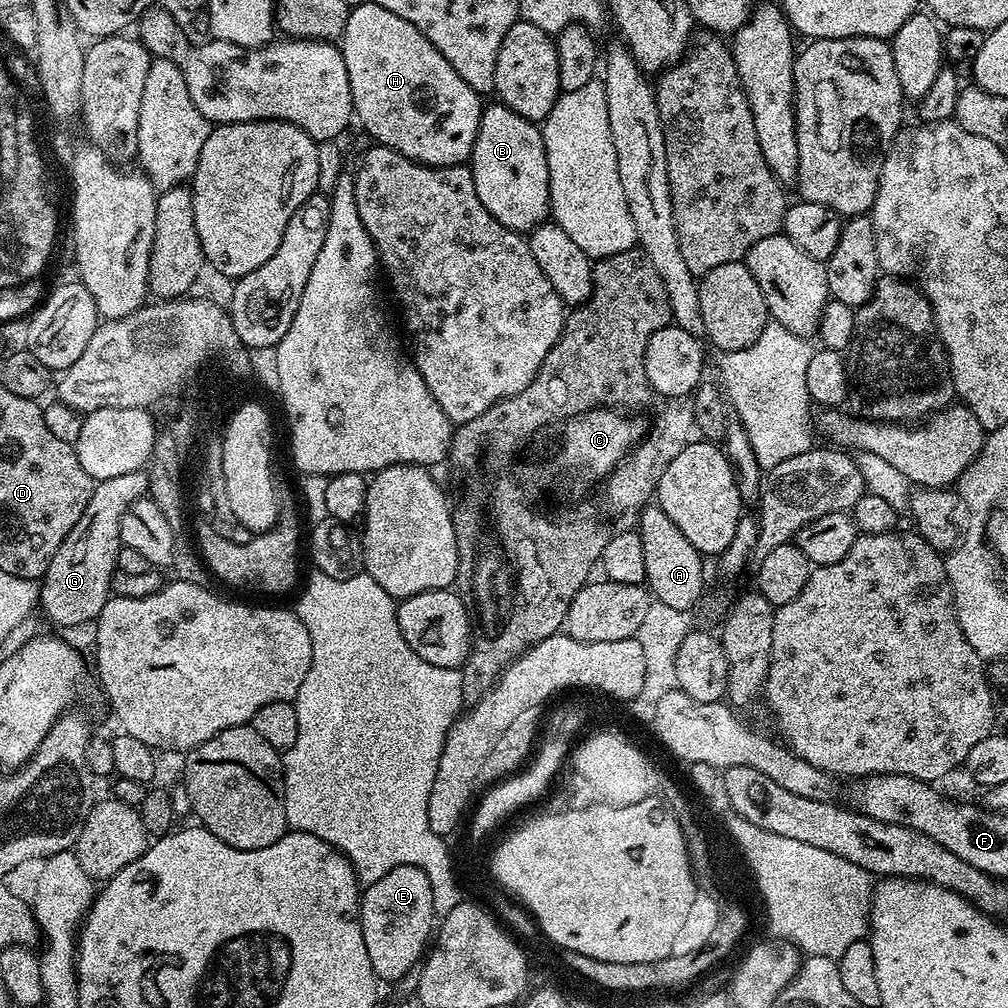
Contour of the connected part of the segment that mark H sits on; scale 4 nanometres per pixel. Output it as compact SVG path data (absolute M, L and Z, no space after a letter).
M374 2L360 4L351 9L342 37L342 51L346 62L346 74L350 74L350 94L355 119L373 136L377 145L393 148L406 158L419 164L428 164L432 168L445 168L455 164L464 164L471 157L474 142L478 138L480 113L482 111L481 93L475 92L442 58L442 54L418 30L410 26L406 18L390 14Z

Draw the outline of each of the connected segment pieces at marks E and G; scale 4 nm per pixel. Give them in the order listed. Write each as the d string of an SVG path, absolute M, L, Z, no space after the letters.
M398 866L363 889L360 898L362 938L366 942L366 955L370 958L370 966L374 966L377 981L397 982L421 963L433 939L437 920L430 878L414 866Z
M144 470L106 478L93 487L90 502L86 510L82 510L82 518L78 518L74 530L66 534L62 546L58 546L54 558L50 558L50 566L39 581L38 608L44 611L50 623L60 628L76 628L79 624L91 625L100 615L112 592L112 577L118 571L116 559L122 547L122 514L126 514L135 500L145 499L147 491L148 473Z

